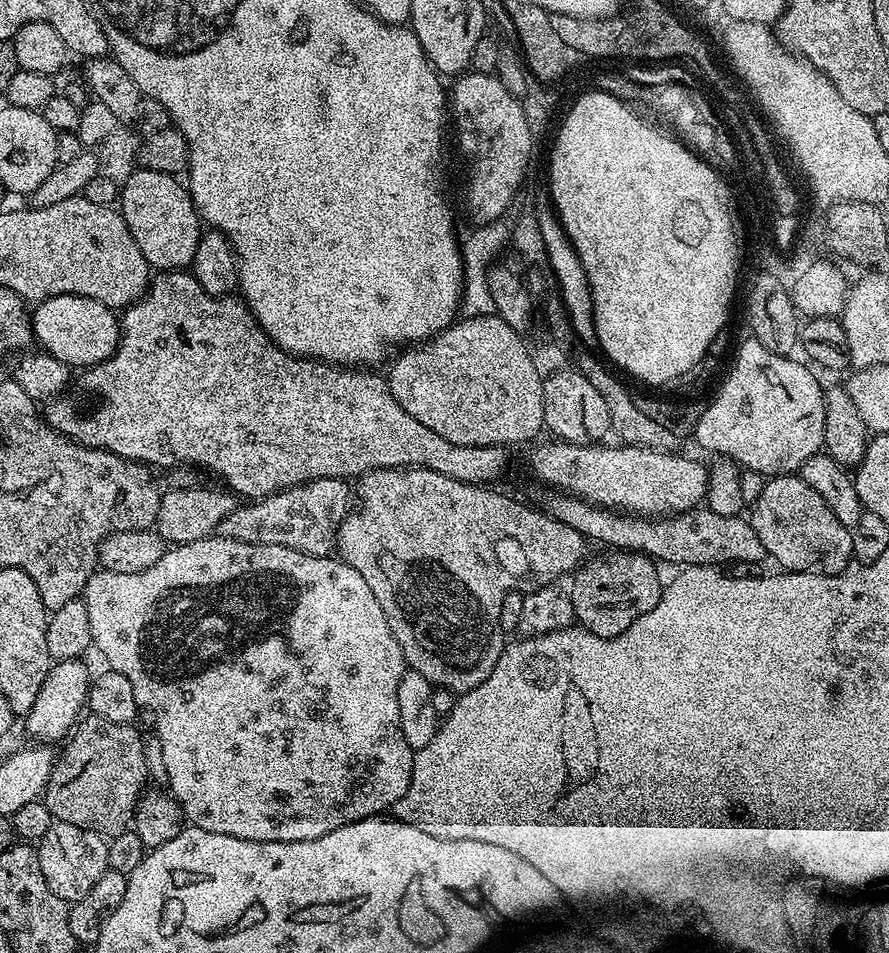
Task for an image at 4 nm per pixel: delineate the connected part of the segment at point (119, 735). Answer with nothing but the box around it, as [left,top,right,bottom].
[42,715,148,838]

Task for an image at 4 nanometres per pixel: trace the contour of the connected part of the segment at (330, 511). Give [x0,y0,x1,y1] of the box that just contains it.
[215,478,354,556]

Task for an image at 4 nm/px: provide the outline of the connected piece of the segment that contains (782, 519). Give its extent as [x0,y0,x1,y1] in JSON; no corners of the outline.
[750,474,853,576]

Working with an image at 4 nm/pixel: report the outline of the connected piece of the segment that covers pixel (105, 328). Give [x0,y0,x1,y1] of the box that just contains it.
[31,296,120,370]

